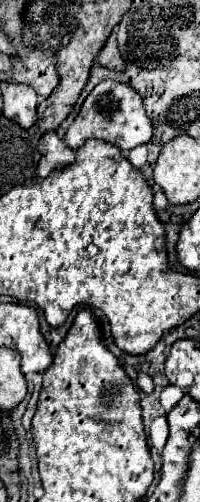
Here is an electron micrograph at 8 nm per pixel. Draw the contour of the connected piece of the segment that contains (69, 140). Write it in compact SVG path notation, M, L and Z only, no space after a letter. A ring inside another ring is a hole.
M107 78L107 80L101 80L91 90L91 94L85 98L75 122L69 126L63 140L69 148L77 150L87 138L99 138L99 140L117 144L123 152L129 152L131 148L135 148L139 144L147 144L151 140L151 136L153 136L153 128L145 114L145 106L143 106L139 92L133 90L133 86L129 86L125 82Z

